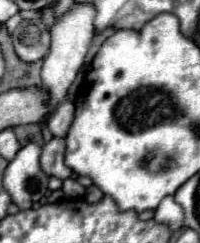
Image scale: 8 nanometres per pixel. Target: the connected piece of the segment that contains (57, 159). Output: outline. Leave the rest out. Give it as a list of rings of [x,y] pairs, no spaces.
[[[52,138],[42,146],[40,166],[48,176],[58,176],[60,180],[72,176],[72,170],[64,164],[64,150],[66,150],[64,138]]]

